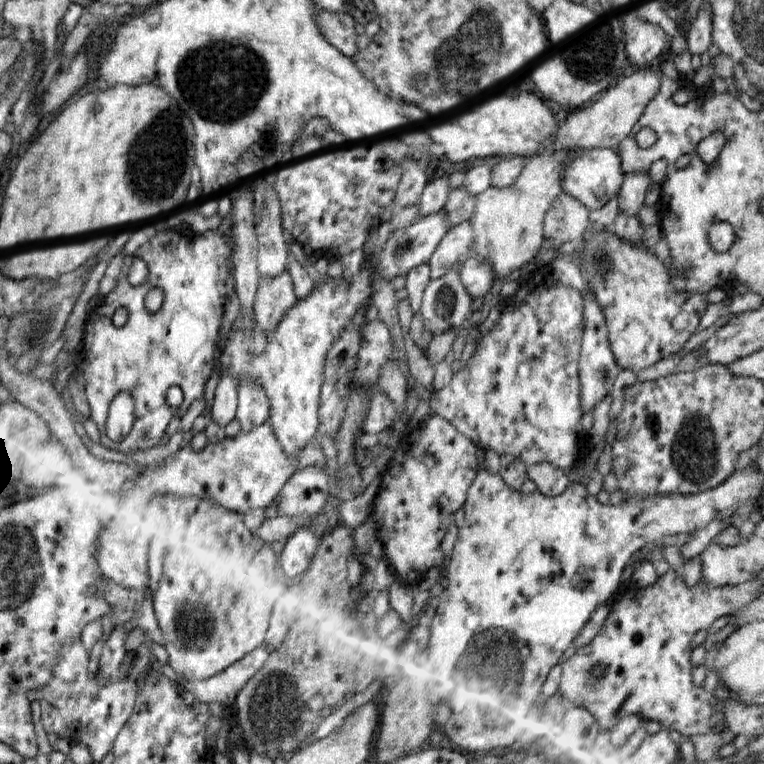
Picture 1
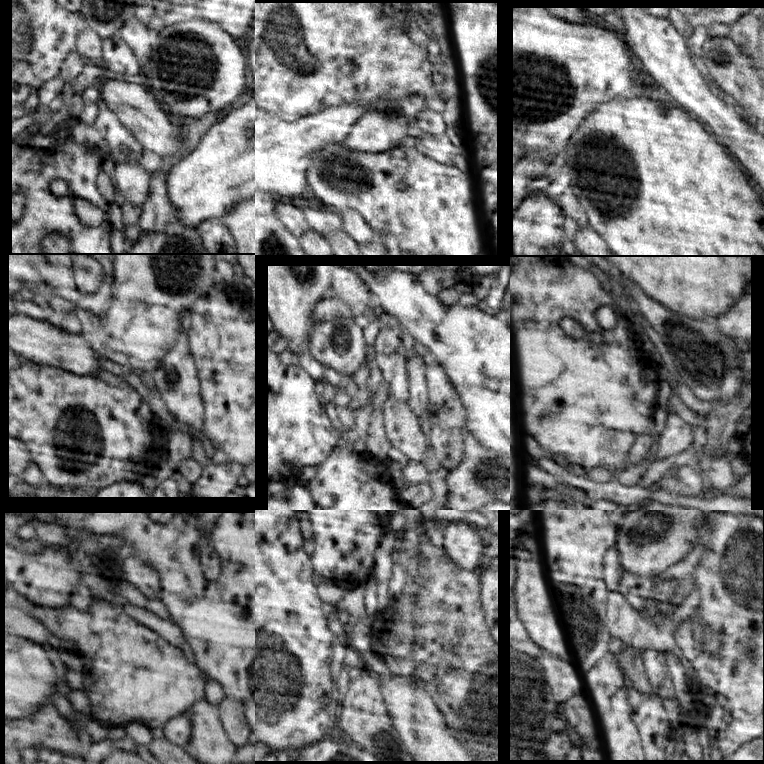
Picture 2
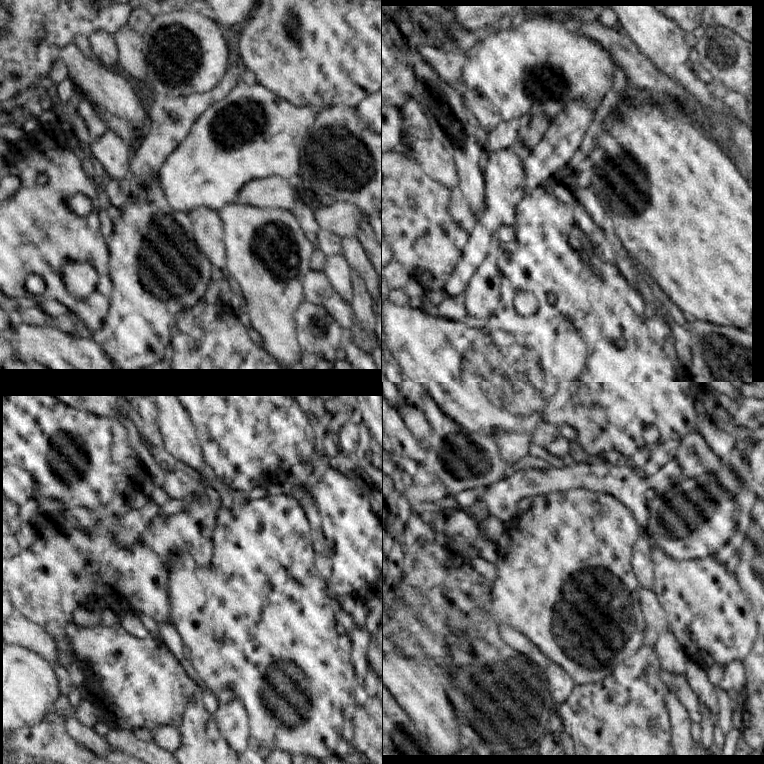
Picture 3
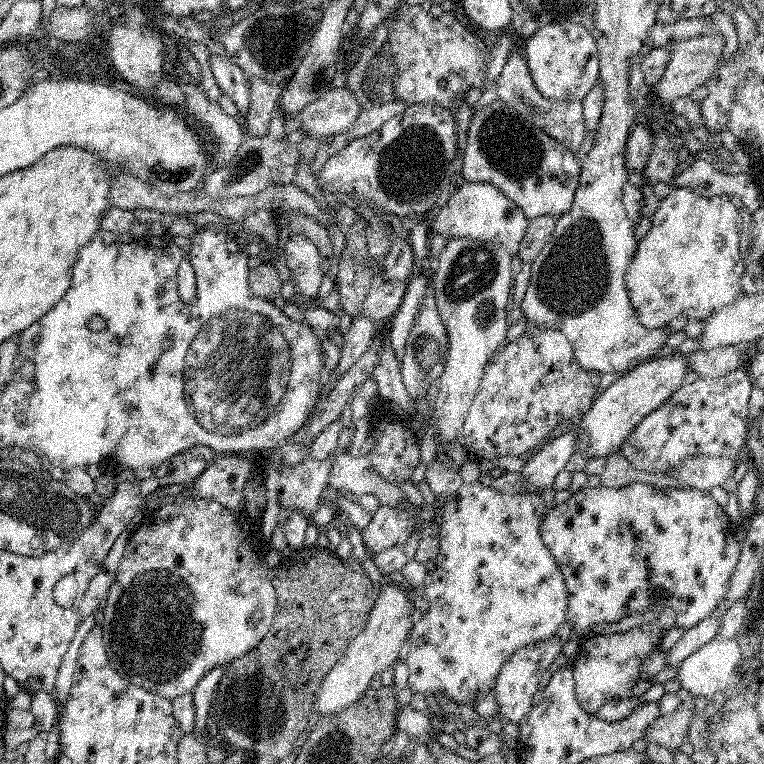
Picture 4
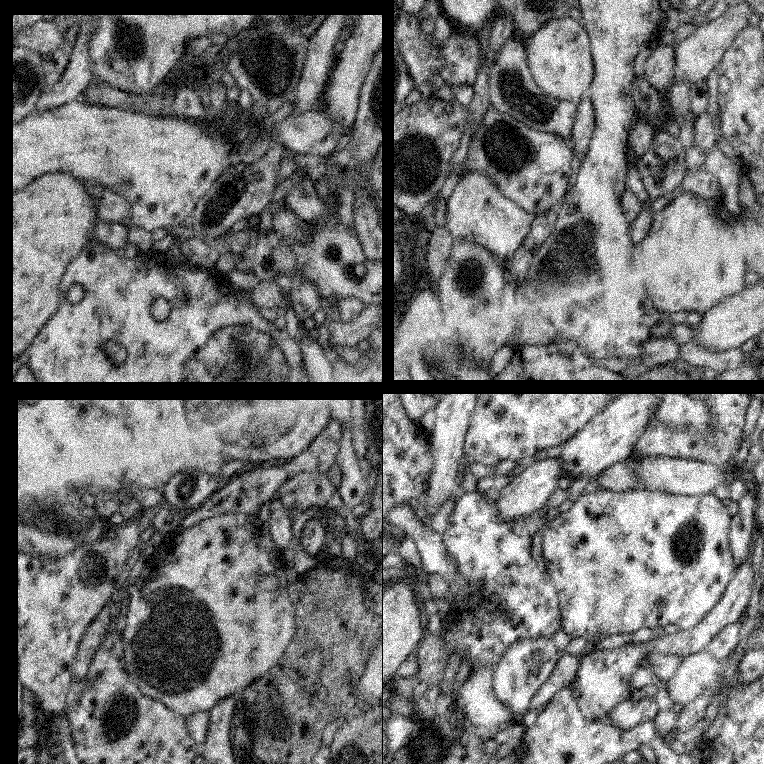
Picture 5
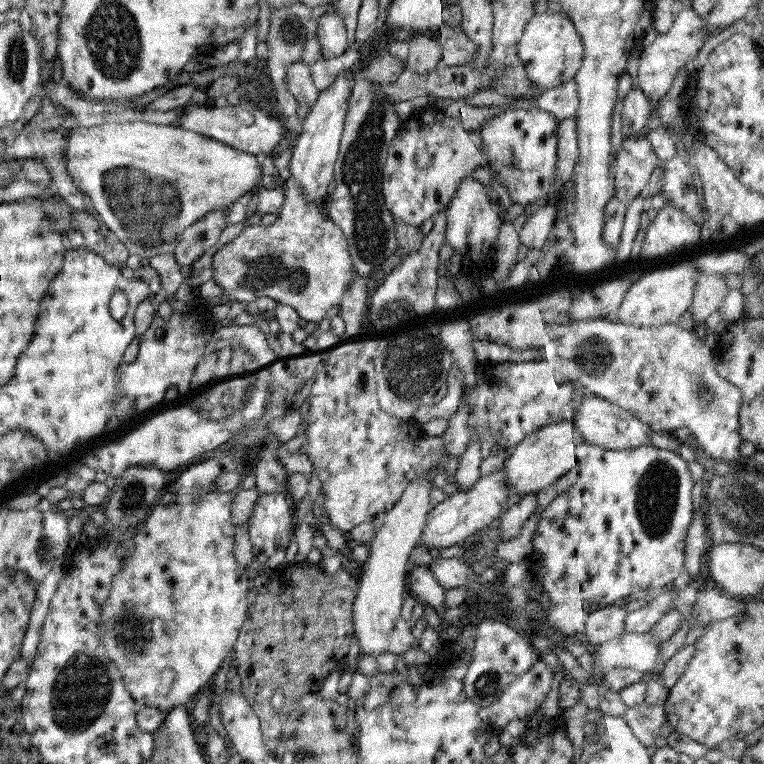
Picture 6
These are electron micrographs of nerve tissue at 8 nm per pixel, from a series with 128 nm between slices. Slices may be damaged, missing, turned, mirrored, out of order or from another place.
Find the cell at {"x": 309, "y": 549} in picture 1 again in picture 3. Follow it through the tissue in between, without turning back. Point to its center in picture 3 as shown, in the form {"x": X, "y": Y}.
{"x": 461, "y": 528}

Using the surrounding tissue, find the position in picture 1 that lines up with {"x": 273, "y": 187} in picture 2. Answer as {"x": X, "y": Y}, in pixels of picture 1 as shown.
{"x": 473, "y": 159}

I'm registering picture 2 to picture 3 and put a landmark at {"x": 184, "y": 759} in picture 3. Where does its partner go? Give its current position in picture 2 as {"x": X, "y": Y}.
{"x": 190, "y": 749}

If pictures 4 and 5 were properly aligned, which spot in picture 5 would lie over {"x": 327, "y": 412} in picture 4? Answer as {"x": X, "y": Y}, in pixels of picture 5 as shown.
{"x": 352, "y": 426}

